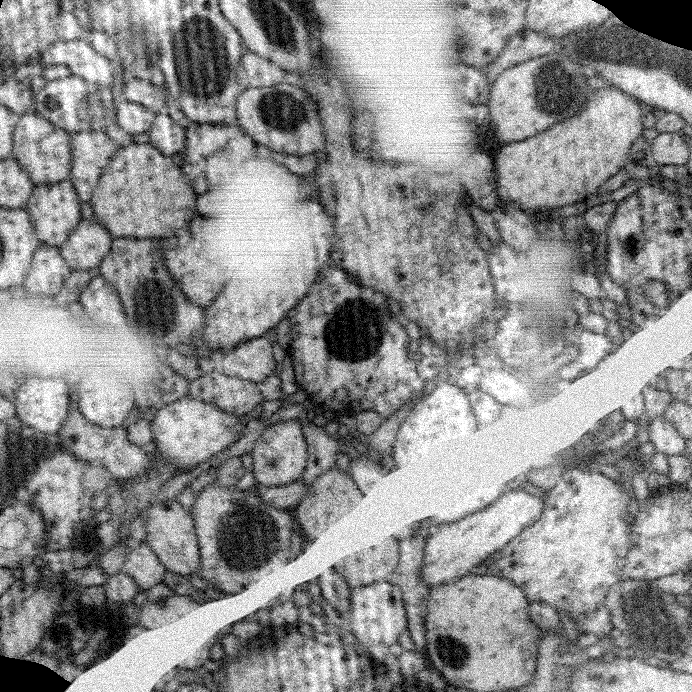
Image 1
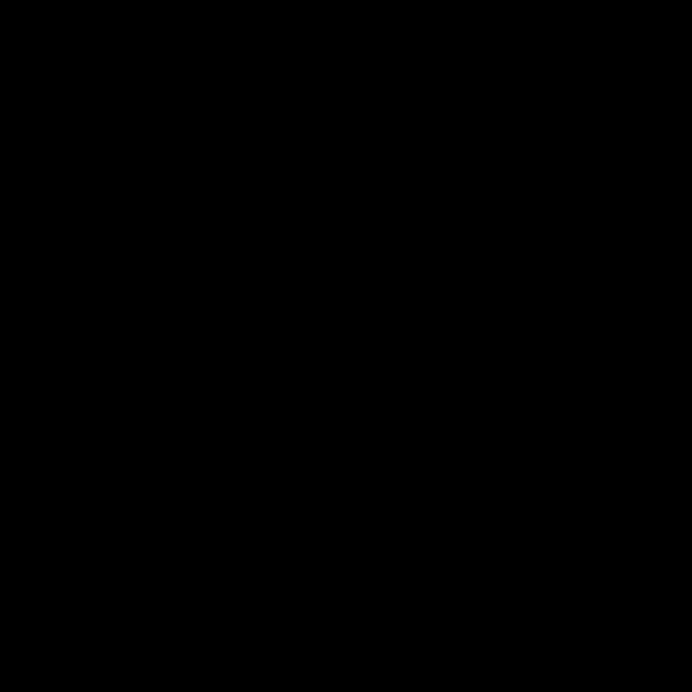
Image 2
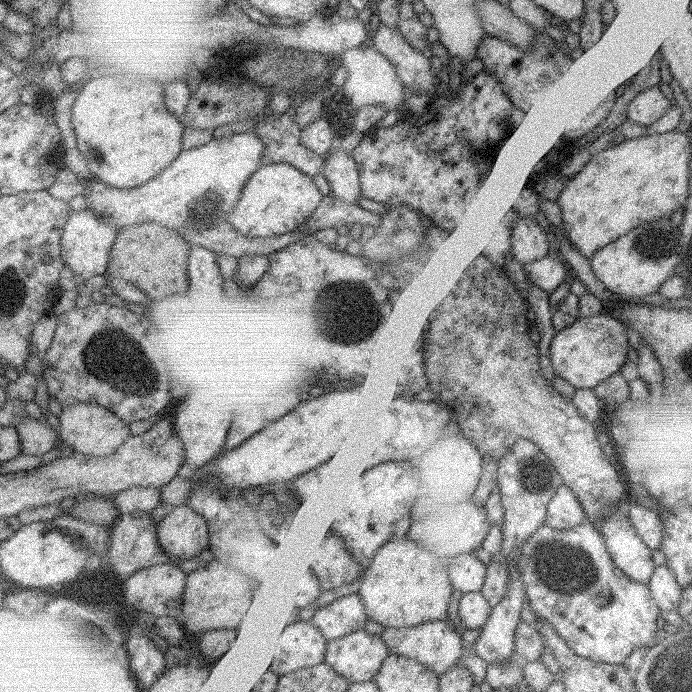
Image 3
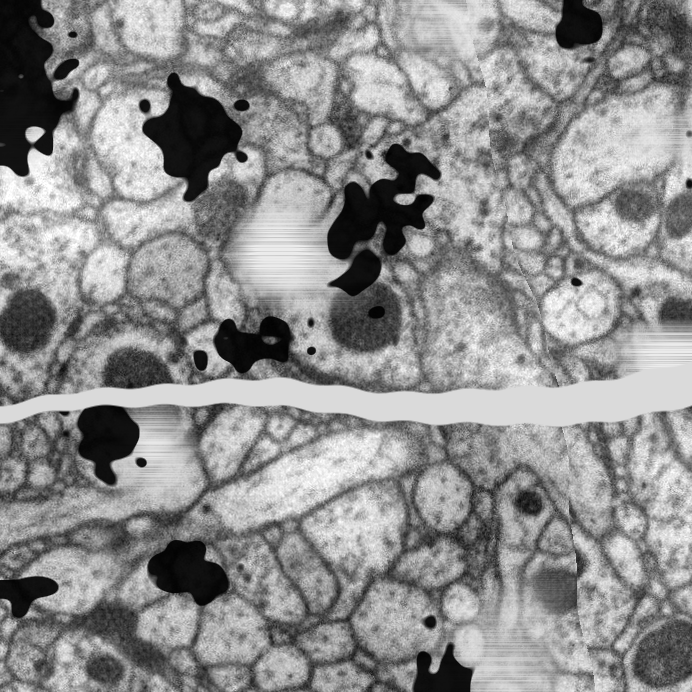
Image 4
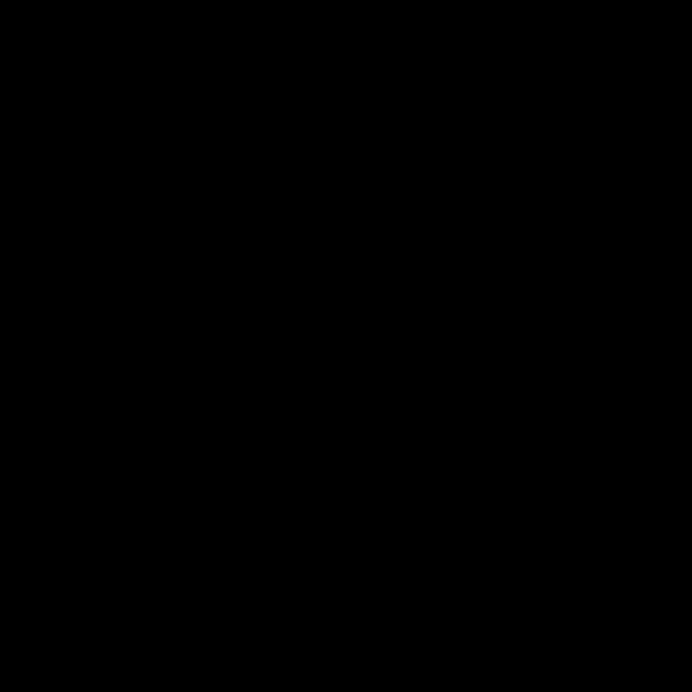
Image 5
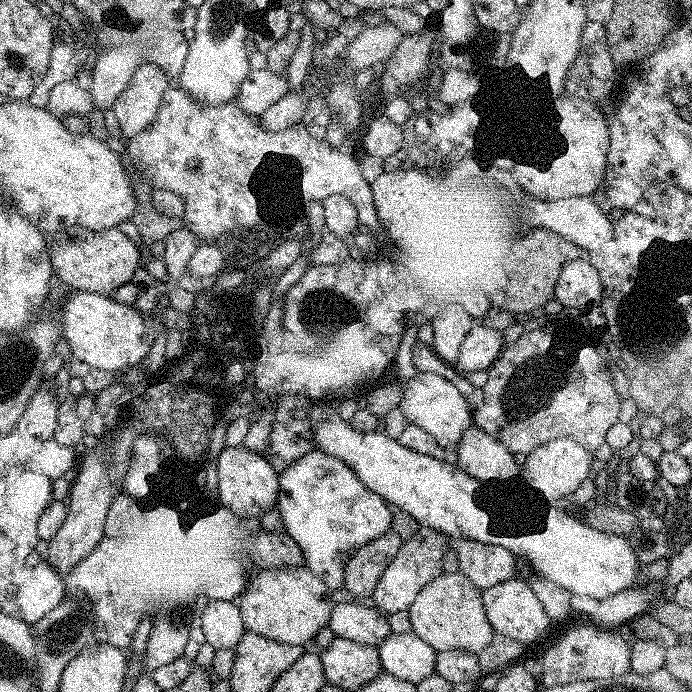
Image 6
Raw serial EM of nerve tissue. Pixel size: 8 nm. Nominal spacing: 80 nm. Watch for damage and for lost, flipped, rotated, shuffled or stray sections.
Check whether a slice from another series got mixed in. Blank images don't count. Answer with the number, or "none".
none

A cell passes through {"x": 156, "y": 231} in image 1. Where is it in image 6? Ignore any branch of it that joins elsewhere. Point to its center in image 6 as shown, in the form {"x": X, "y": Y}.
{"x": 288, "y": 605}

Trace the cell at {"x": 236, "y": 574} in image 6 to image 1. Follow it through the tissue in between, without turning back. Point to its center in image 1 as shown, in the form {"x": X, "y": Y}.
{"x": 168, "y": 136}

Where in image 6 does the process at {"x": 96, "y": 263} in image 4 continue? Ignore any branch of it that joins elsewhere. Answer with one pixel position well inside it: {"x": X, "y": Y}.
{"x": 576, "y": 286}

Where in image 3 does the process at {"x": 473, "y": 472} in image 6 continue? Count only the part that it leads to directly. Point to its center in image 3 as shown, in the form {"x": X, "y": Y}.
{"x": 156, "y": 457}

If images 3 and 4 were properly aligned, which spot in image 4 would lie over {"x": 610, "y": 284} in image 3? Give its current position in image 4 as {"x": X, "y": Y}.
{"x": 596, "y": 243}

